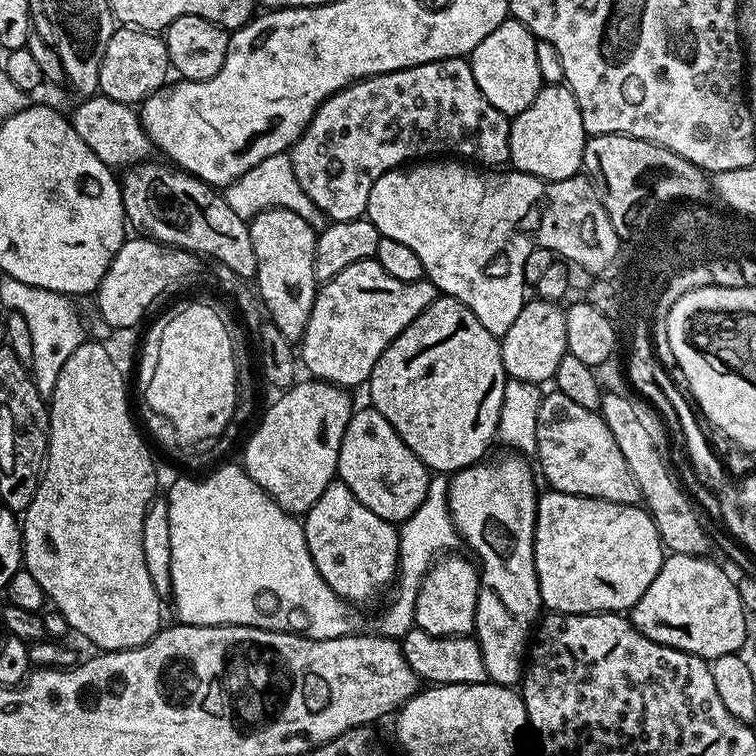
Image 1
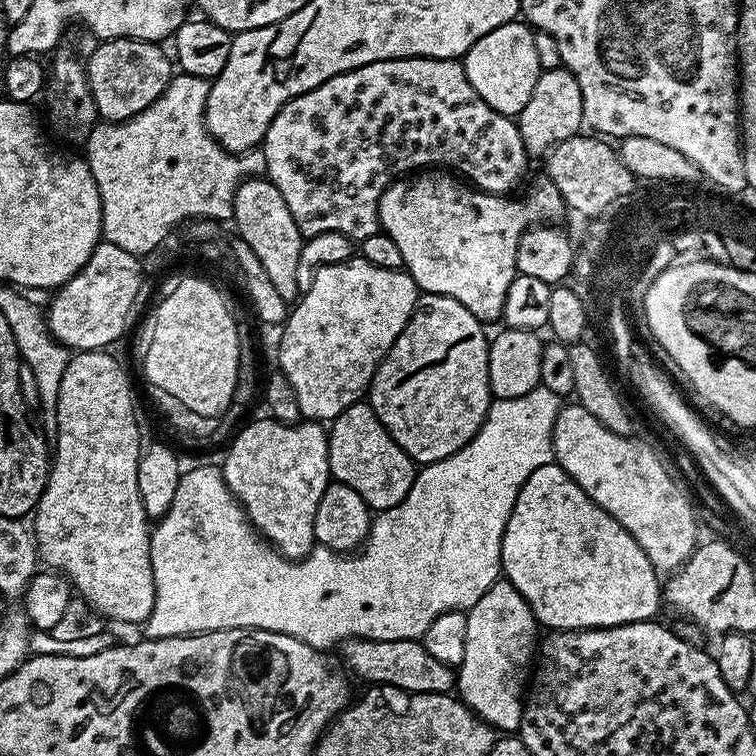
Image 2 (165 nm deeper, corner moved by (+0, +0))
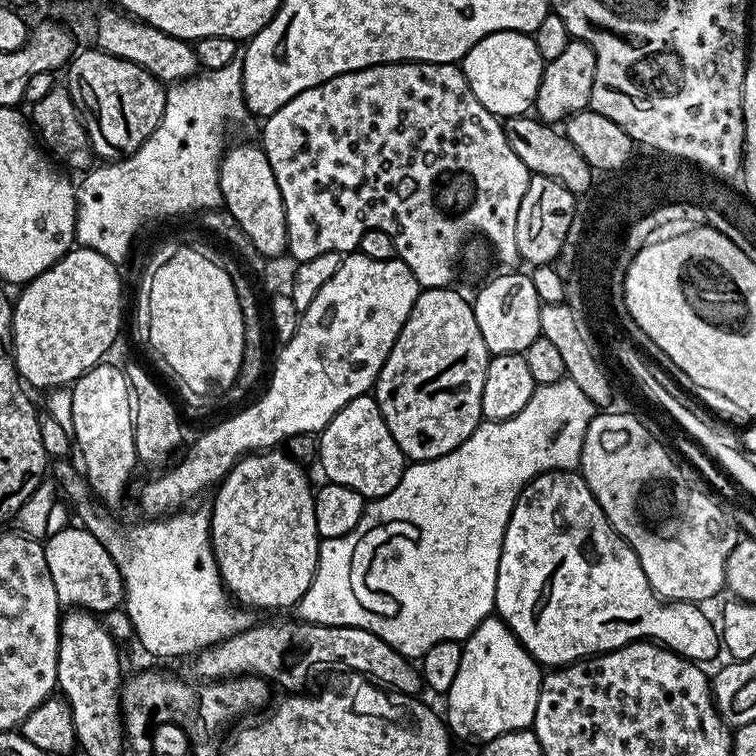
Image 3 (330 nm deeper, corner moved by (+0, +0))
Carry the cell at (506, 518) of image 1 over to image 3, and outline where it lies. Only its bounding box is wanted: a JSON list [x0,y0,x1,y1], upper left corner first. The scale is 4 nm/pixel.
[446,614,544,746]

